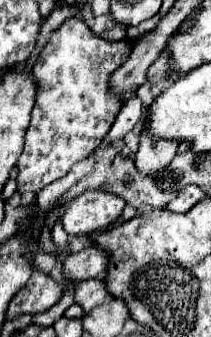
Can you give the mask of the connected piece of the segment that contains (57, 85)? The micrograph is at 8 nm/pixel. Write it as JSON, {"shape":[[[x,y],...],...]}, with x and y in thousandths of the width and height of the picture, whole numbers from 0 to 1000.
{"shape":[[[374,50],[318,56],[242,104],[156,199],[175,276],[147,371],[118,401],[118,442],[81,484],[90,573],[166,579],[213,549],[318,519],[355,484],[393,478],[469,436],[583,312],[517,240],[611,175],[621,145],[630,139],[602,139],[602,116],[517,122],[441,98]]]}

